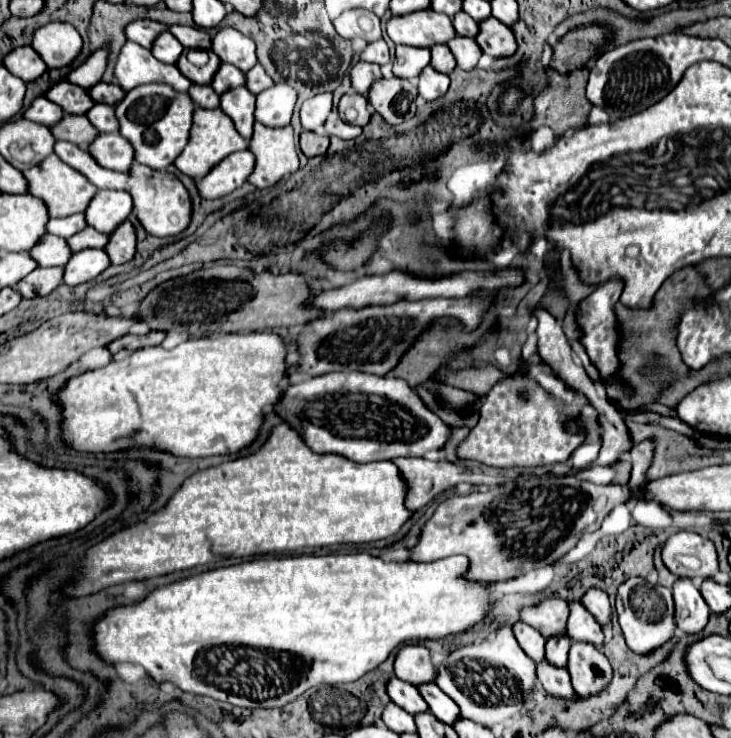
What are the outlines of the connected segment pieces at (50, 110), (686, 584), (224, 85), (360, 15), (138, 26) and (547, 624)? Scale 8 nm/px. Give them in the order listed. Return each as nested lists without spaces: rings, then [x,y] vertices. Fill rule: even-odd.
[[[40,97],[40,99],[32,101],[32,105],[24,111],[24,119],[40,123],[40,125],[58,123],[62,119],[62,115],[64,115],[64,111],[58,105],[54,105],[52,101],[48,101],[46,97]],[[46,119],[54,119],[54,121],[46,121]]]
[[[678,577],[672,585],[672,599],[674,599],[676,627],[682,633],[700,633],[708,623],[710,611],[696,585],[690,579]]]
[[[222,63],[218,67],[218,71],[216,71],[216,75],[212,77],[210,85],[214,87],[216,93],[224,93],[228,89],[236,89],[236,87],[246,85],[246,77],[244,77],[244,73],[240,69],[236,69],[236,67],[228,65],[228,63]]]
[[[352,9],[342,13],[334,21],[334,29],[344,39],[354,39],[354,37],[362,37],[366,41],[382,39],[380,19],[372,15],[372,11],[364,11],[364,9]]]
[[[136,19],[132,23],[128,23],[128,27],[124,29],[124,35],[128,41],[134,41],[146,49],[152,47],[154,39],[166,31],[166,25],[162,23],[156,23],[156,21],[150,21],[150,19]]]
[[[546,599],[536,607],[522,607],[520,621],[538,629],[544,637],[566,631],[568,603],[564,599]]]

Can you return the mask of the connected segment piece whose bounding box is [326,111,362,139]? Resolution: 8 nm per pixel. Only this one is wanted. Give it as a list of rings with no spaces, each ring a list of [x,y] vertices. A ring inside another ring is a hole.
[[[332,111],[332,115],[330,115],[328,121],[326,121],[326,131],[328,131],[328,135],[332,135],[332,137],[354,139],[354,137],[360,135],[358,131],[362,131],[362,129],[356,127],[356,125],[348,125],[348,123],[344,123],[344,121],[338,117],[338,113]]]

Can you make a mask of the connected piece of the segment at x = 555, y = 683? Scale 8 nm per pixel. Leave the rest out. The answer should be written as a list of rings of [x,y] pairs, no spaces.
[[[544,659],[536,663],[536,677],[548,693],[560,695],[566,699],[576,697],[576,691],[572,691],[572,683],[570,683],[570,675],[566,667],[552,667],[552,663]]]

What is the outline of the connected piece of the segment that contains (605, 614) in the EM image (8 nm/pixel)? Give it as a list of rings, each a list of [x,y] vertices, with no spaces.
[[[588,589],[584,595],[582,595],[582,605],[596,617],[596,621],[600,625],[606,625],[610,623],[610,601],[608,601],[608,595],[600,589]]]

